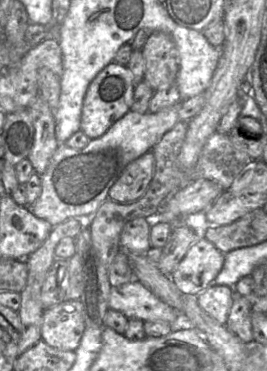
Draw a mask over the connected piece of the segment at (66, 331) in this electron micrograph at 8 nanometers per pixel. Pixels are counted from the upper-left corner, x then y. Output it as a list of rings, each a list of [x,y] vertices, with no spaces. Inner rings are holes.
[[[66,299],[44,310],[41,340],[58,350],[75,352],[85,329],[82,303]]]

